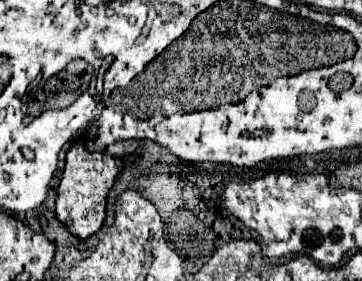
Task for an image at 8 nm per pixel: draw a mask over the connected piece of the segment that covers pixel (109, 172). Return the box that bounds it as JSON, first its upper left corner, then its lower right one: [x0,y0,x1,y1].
[56,141,122,239]

